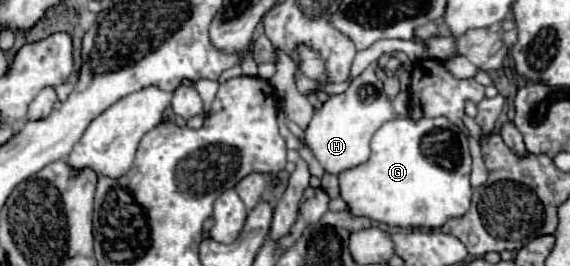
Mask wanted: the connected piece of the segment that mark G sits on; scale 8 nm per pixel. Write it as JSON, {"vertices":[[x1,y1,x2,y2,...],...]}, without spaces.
{"vertices":[[395,118,385,122,371,138,371,158,339,174,341,198,353,214,367,216,393,228,441,228,449,218,463,216,471,204,471,154,467,138,447,118]]}

